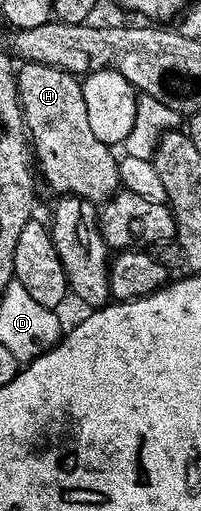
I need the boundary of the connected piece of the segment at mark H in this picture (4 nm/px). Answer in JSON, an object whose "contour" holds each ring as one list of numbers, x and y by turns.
{"contour":[[25,61,17,66,16,76,18,78,18,102,22,106,22,118,25,121,25,131,32,142,33,156,36,158,37,170,42,173,48,184,55,189,55,194,69,195,72,197,83,197,85,201,93,201,95,203,104,203,108,198,114,196,120,188,120,171,118,170,119,158,114,157,115,150,111,146,105,145,100,139,96,139,96,135,92,135,92,123,88,119,88,103,84,103,84,91,82,90,83,82,77,76,63,69,56,68,55,65,45,65,36,61]]}

